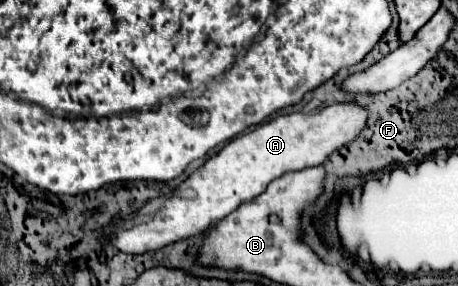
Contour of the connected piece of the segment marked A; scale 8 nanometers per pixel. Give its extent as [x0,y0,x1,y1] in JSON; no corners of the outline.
[112,103,368,253]

